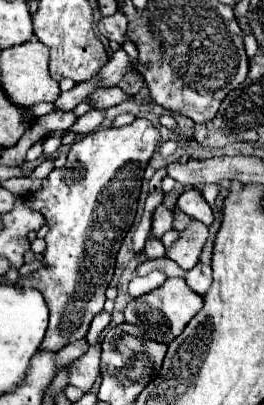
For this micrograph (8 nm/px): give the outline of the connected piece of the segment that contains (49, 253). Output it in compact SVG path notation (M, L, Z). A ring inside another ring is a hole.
M139 116L131 124L121 126L121 128L95 130L79 138L71 146L65 168L53 170L43 182L43 188L27 196L27 204L39 210L49 222L49 232L45 236L47 248L43 254L45 256L43 268L37 270L33 278L23 282L23 286L37 288L49 306L49 328L41 344L43 350L63 348L71 342L85 338L93 316L103 310L105 288L111 284L111 278L113 278L117 250L127 230L131 228L135 212L137 212L137 198L141 190L143 172L151 156L159 148L159 144L161 144L159 130L147 118L139 118Z

